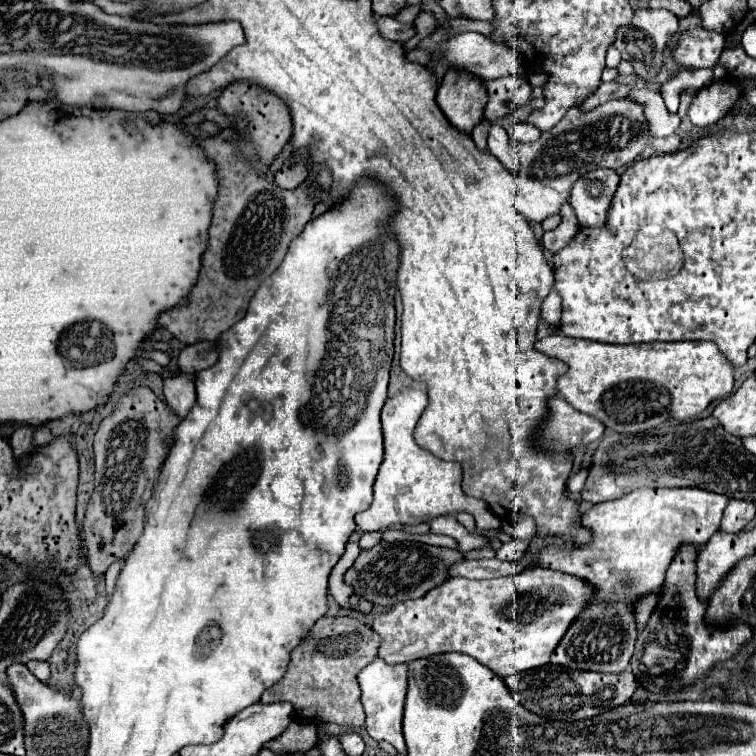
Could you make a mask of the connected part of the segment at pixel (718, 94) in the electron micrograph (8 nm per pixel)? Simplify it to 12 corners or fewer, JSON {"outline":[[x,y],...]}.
{"outline":[[712,82],[694,94],[688,116],[710,128],[732,114],[740,88]]}

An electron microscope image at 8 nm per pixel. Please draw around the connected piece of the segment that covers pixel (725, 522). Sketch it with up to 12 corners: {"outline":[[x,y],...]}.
{"outline":[[730,500],[720,530],[740,532],[754,512],[744,502]]}

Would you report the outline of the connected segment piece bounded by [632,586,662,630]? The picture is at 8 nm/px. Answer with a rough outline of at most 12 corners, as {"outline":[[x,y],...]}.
{"outline":[[662,586],[638,596],[632,614],[638,630],[646,626],[658,606]]}

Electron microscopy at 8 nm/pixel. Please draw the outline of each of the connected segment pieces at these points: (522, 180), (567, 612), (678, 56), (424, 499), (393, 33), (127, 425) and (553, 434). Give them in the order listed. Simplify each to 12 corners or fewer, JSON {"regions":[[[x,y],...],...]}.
{"regions":[[[572,106],[536,142],[516,142],[516,208],[542,222],[594,168],[648,148],[644,106]],[[550,568],[448,578],[376,616],[388,664],[548,664],[592,602]],[[686,28],[672,50],[684,68],[714,68],[724,34]],[[404,390],[382,408],[384,462],[362,532],[488,506],[462,492],[462,466],[414,442],[428,394]],[[376,18],[380,34],[406,42],[416,28],[396,18]],[[134,388],[94,438],[92,574],[126,560],[180,424]],[[550,400],[540,446],[576,450],[598,440],[604,424]]]}

